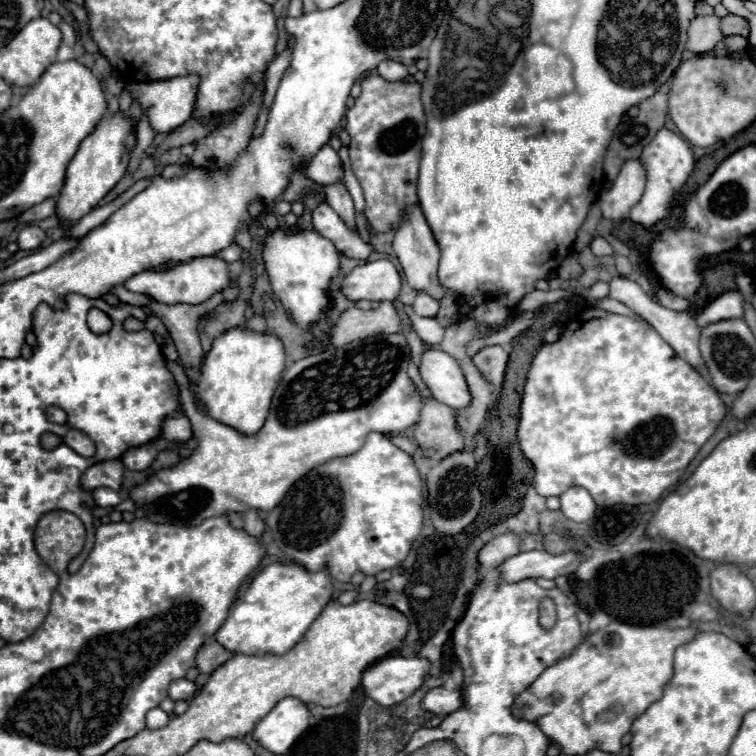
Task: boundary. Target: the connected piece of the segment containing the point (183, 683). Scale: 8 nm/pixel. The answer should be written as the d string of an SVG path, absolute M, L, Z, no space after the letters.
M178 679L178 681L172 681L170 683L170 691L168 691L168 695L170 695L170 699L174 699L174 701L178 701L178 699L192 699L194 695L196 695L196 691L198 691L198 687L196 687L196 683L194 681L188 681L188 679Z

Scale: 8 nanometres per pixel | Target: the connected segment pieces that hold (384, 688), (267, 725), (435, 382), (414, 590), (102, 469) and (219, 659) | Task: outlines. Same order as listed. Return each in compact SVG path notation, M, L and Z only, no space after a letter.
M390 655L364 673L362 689L374 703L388 707L404 701L420 689L430 667L430 661L418 655Z
M286 697L256 725L254 739L274 755L286 753L310 727L310 709L296 697Z
M424 351L420 375L424 383L430 387L436 401L454 409L464 409L472 401L460 365L446 351Z
M414 583L412 587L410 587L410 595L414 597L414 599L430 599L432 597L432 587L428 585L428 583Z
M102 461L92 465L84 475L82 475L82 485L86 489L96 489L96 487L108 487L118 491L122 487L124 479L124 465L122 461Z
M208 639L196 655L196 667L200 669L200 673L212 673L222 663L226 663L232 655L234 653L228 651L226 647L222 647L216 639Z

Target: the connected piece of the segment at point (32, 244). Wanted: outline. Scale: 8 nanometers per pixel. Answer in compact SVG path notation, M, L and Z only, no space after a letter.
M26 225L20 233L18 233L18 247L24 249L24 251L32 251L32 249L38 249L40 243L44 241L46 233L36 227L36 225Z

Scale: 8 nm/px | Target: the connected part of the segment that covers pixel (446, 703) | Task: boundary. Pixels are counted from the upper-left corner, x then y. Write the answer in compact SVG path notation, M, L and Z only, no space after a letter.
M434 687L430 689L424 699L420 701L420 707L424 711L430 711L434 715L448 715L452 711L456 711L462 705L460 699L460 691L448 691L444 687Z

